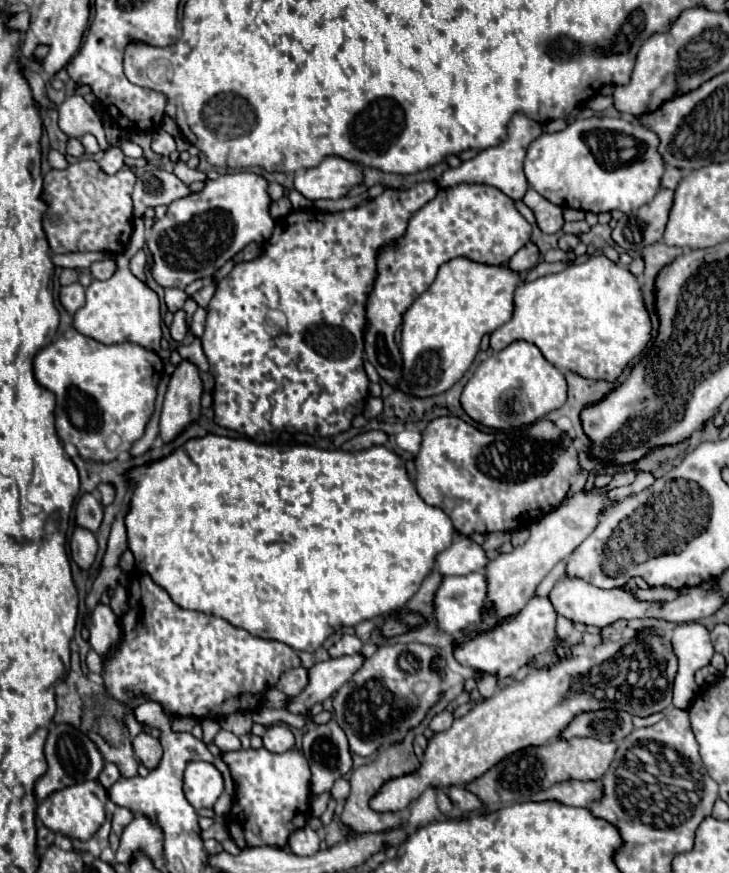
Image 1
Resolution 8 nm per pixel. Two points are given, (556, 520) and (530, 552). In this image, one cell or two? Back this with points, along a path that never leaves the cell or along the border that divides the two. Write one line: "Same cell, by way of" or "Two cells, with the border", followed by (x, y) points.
Same cell, by way of (542, 549)

